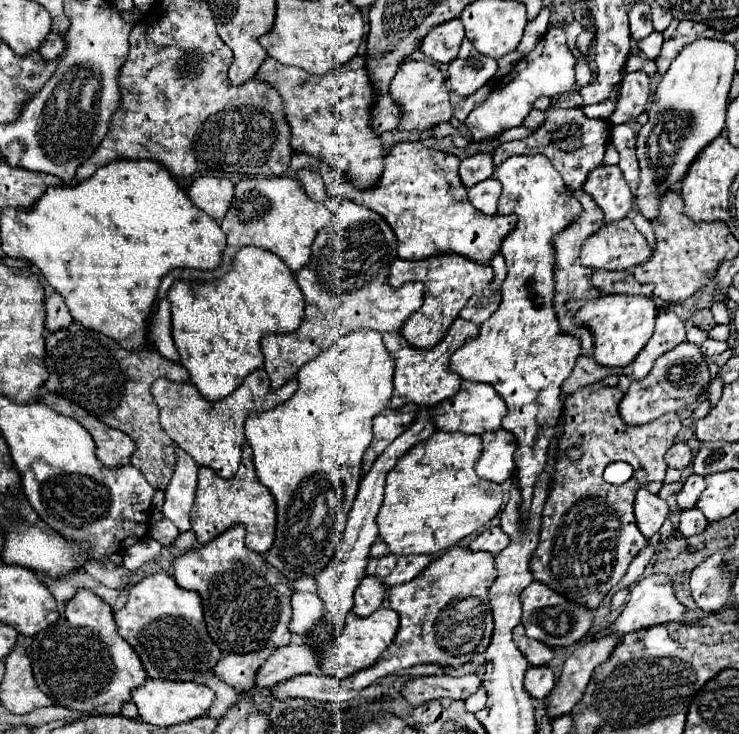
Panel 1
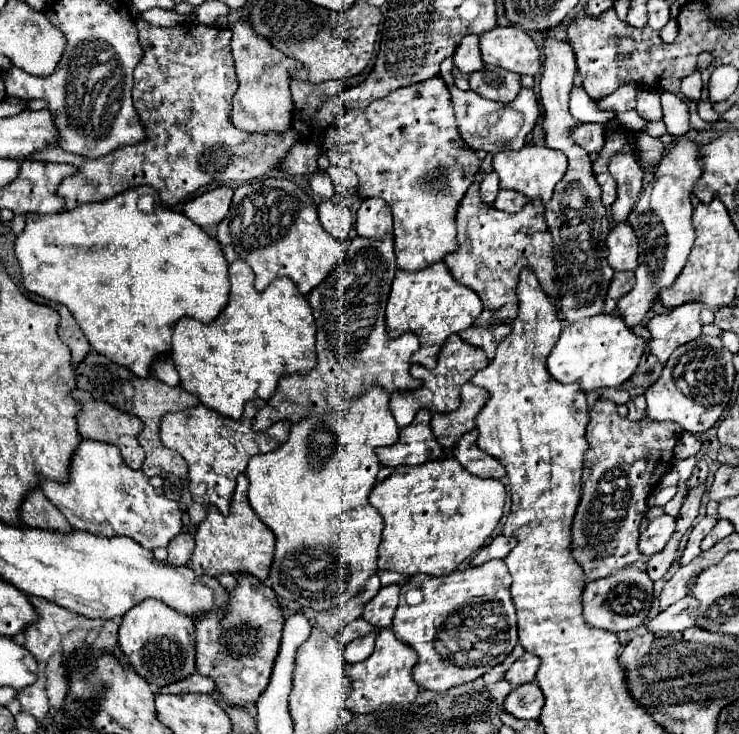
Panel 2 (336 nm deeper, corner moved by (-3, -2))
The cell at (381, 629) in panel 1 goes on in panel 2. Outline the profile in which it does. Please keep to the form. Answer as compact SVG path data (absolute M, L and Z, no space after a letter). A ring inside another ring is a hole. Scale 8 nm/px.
M378 629L376 635L376 649L374 653L364 661L350 667L350 679L352 679L352 693L346 699L346 709L354 713L370 713L376 707L384 703L410 703L418 695L418 685L412 681L410 669L416 663L416 651L412 651L410 645L404 645L398 641L398 637L392 633L392 629Z

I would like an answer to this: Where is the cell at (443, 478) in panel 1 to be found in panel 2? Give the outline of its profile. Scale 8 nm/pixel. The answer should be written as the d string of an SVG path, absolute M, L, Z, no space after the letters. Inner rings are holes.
M454 457L426 461L422 465L400 465L390 477L378 483L370 493L370 503L384 517L382 541L378 547L378 569L398 571L402 575L426 573L440 577L452 573L466 557L486 543L504 513L506 489L498 479L484 479L468 473Z

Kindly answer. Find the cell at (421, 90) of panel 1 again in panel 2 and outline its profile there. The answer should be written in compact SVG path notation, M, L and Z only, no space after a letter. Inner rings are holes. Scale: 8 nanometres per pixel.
M435 76L402 89L392 91L388 97L384 97L380 103L374 101L372 105L368 105L364 111L346 111L342 113L342 117L328 127L326 135L324 135L324 143L322 143L322 151L328 155L328 159L332 161L332 165L340 165L340 167L348 167L352 169L358 177L360 177L360 187L358 187L358 195L360 197L382 197L390 207L392 207L392 215L394 215L394 253L396 253L396 261L400 269L406 271L414 271L414 269L424 269L436 261L440 261L444 257L444 253L450 253L452 249L456 249L456 225L452 221L452 217L456 217L456 205L460 203L460 197L464 197L468 185L474 181L474 173L480 167L480 159L474 155L474 151L470 151L470 147L462 141L458 129L456 129L456 121L454 121L454 109L450 103L450 91L442 77Z

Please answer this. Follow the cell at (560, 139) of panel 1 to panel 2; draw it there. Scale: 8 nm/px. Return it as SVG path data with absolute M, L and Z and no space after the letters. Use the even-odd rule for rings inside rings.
M580 123L572 131L572 141L588 153L598 153L604 145L604 129L598 123Z

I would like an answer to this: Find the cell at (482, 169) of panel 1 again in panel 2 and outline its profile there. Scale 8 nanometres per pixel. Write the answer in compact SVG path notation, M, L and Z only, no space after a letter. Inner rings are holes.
M494 171L486 173L484 179L482 179L482 183L480 183L480 199L482 199L484 203L492 205L494 199L496 199L498 189L500 189L500 187L498 187L498 177L496 177L496 173L494 173Z

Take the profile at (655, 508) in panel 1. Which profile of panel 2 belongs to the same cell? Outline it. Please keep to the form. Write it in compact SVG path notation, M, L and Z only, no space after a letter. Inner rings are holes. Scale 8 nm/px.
M666 513L656 517L656 519L652 519L648 529L640 535L640 543L638 543L640 551L644 555L654 555L660 549L664 549L664 545L668 543L668 539L674 533L674 527L676 527L676 519L666 515Z

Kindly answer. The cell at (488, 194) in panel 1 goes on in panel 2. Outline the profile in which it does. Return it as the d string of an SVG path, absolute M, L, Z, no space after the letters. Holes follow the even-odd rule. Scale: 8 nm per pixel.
M500 191L500 193L496 195L494 207L500 209L500 211L514 213L514 211L520 211L526 203L528 203L528 199L526 199L522 193L516 193L516 191Z

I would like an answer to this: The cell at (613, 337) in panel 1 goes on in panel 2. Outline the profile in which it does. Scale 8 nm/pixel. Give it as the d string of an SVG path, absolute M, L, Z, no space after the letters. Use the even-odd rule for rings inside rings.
M600 313L562 329L556 347L548 357L548 371L560 383L580 381L580 387L586 393L602 387L618 387L632 377L644 349L646 341L634 335L622 317Z

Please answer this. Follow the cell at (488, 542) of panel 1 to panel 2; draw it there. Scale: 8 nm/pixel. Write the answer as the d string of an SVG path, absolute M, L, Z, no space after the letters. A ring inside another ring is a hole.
M498 535L498 537L494 537L488 545L480 547L480 549L476 551L476 555L472 557L472 565L482 565L482 563L486 563L486 561L490 561L490 559L504 559L504 557L510 553L512 547L516 547L516 539Z

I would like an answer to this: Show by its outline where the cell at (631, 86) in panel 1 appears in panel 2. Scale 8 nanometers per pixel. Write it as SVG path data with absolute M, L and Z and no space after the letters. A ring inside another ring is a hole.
M638 89L636 97L636 111L646 121L660 121L662 119L662 107L660 107L660 93L652 89Z

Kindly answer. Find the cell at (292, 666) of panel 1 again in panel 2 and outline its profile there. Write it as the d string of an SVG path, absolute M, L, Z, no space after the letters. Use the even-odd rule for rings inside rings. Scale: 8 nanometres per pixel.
M376 631L368 633L364 637L358 637L356 641L350 641L344 647L346 663L354 665L354 663L360 663L360 661L366 661L372 655L372 651L374 651L374 639L376 639Z

